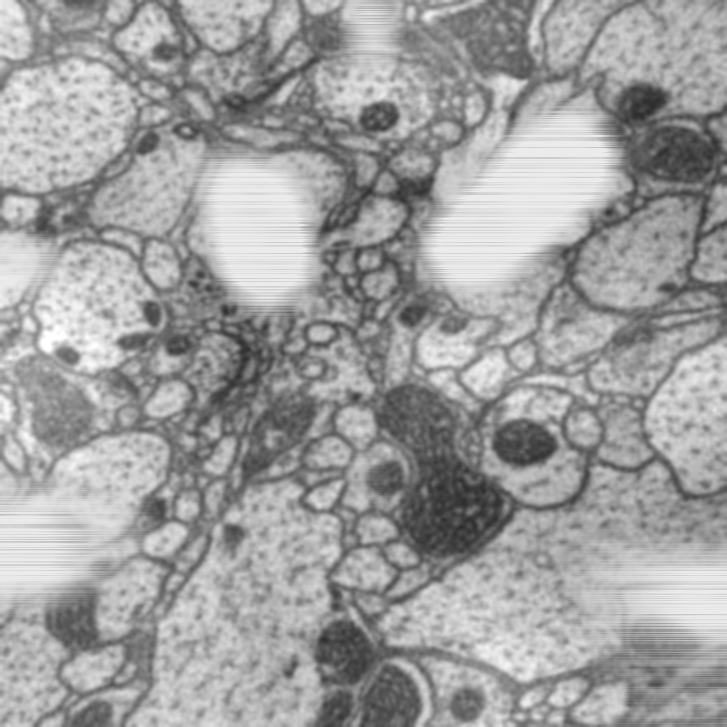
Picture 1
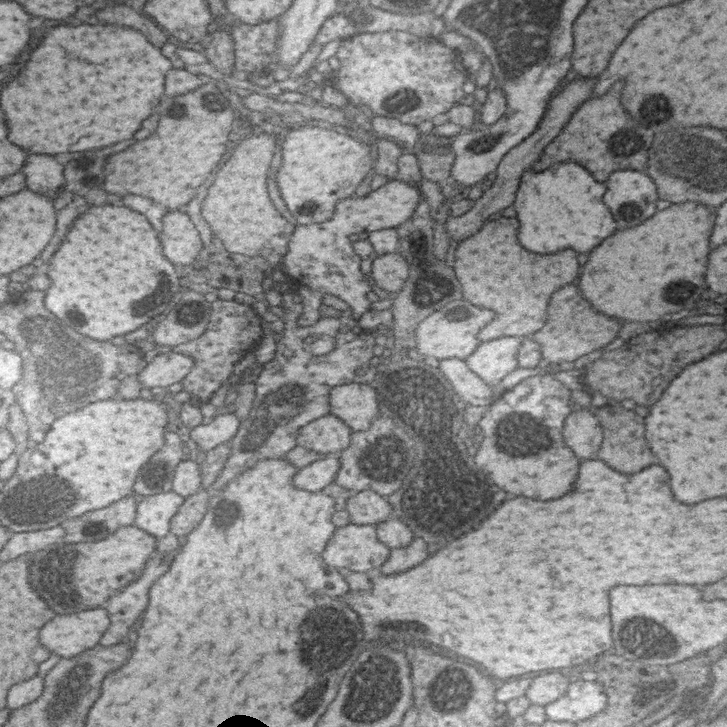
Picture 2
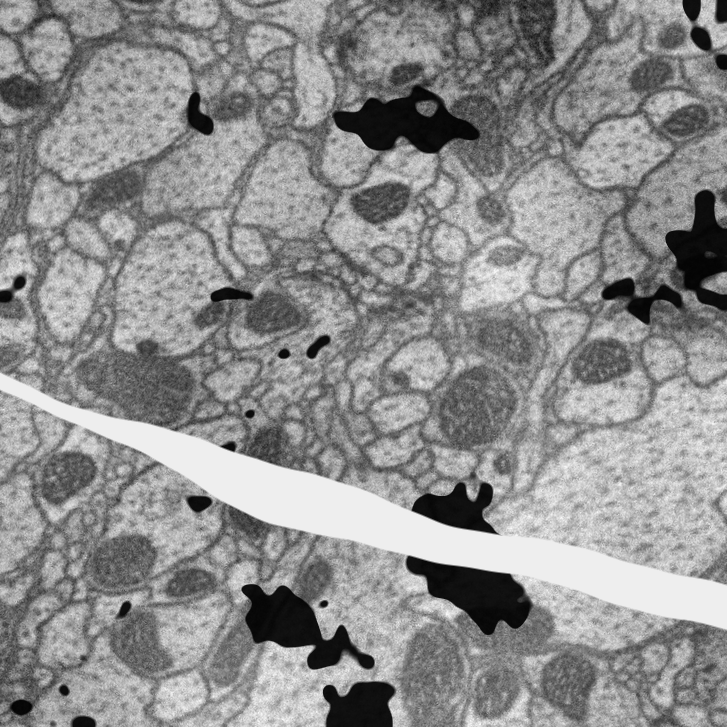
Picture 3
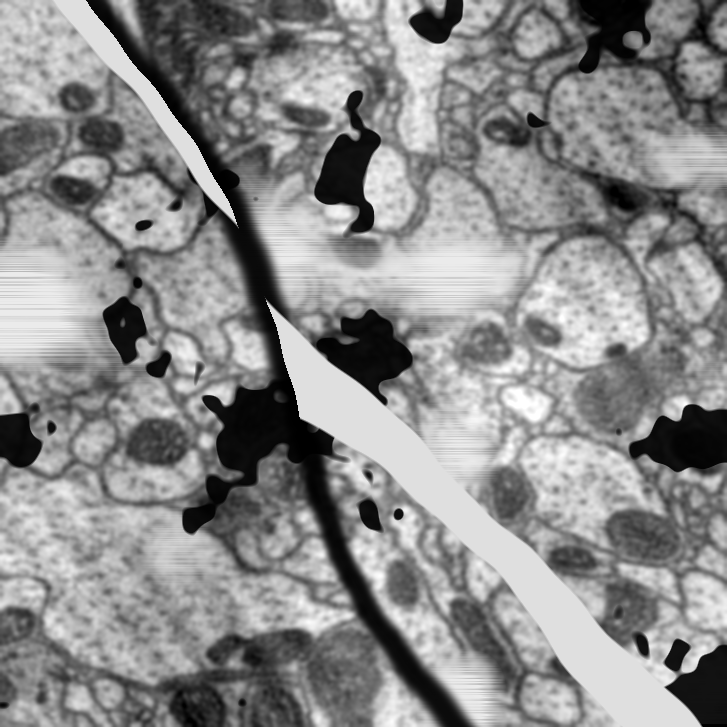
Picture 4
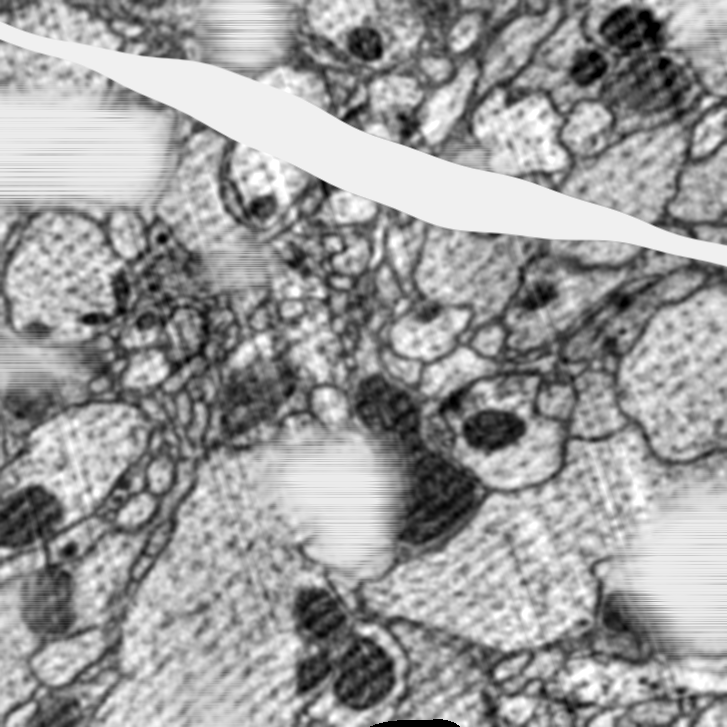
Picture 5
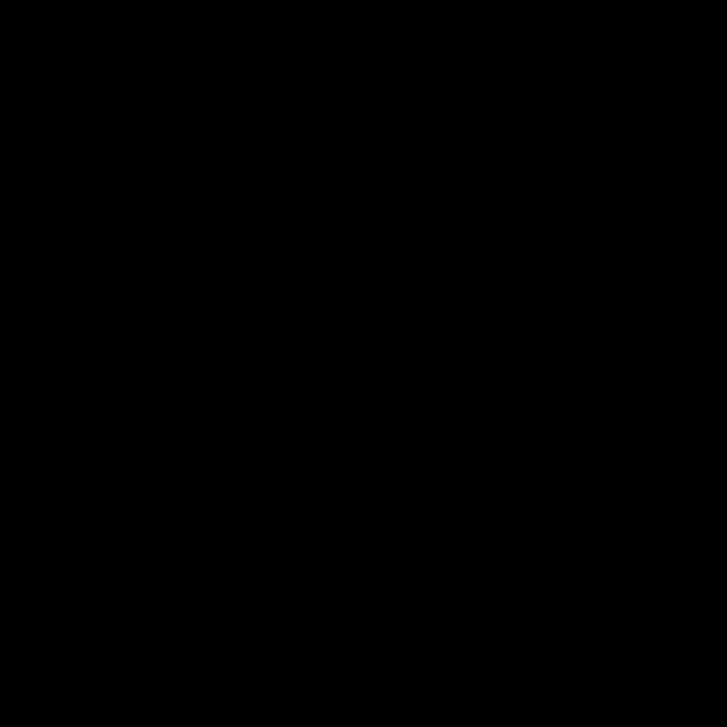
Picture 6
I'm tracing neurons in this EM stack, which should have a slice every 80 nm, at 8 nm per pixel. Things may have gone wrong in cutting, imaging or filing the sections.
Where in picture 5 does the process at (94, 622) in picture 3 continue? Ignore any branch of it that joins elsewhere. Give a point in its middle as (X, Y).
(26, 565)

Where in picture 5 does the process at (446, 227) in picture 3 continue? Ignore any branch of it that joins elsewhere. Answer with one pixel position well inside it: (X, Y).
(356, 254)

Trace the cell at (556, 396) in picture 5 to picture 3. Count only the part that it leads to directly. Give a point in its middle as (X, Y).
(662, 358)

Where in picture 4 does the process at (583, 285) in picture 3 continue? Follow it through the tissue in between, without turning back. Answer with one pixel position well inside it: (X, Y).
(185, 355)

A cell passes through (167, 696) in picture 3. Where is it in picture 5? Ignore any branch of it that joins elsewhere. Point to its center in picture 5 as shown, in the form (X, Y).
(61, 664)

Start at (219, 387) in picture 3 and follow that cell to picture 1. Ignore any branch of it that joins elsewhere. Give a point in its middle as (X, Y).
(172, 396)

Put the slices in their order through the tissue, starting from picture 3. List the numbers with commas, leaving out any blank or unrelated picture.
3, 4, 2, 1, 5

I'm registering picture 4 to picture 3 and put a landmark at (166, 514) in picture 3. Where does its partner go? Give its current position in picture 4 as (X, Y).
(595, 493)

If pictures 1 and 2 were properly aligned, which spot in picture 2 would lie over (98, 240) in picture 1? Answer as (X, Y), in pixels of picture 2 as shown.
(114, 202)

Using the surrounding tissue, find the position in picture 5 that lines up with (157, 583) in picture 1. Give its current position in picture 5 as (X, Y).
(128, 566)

